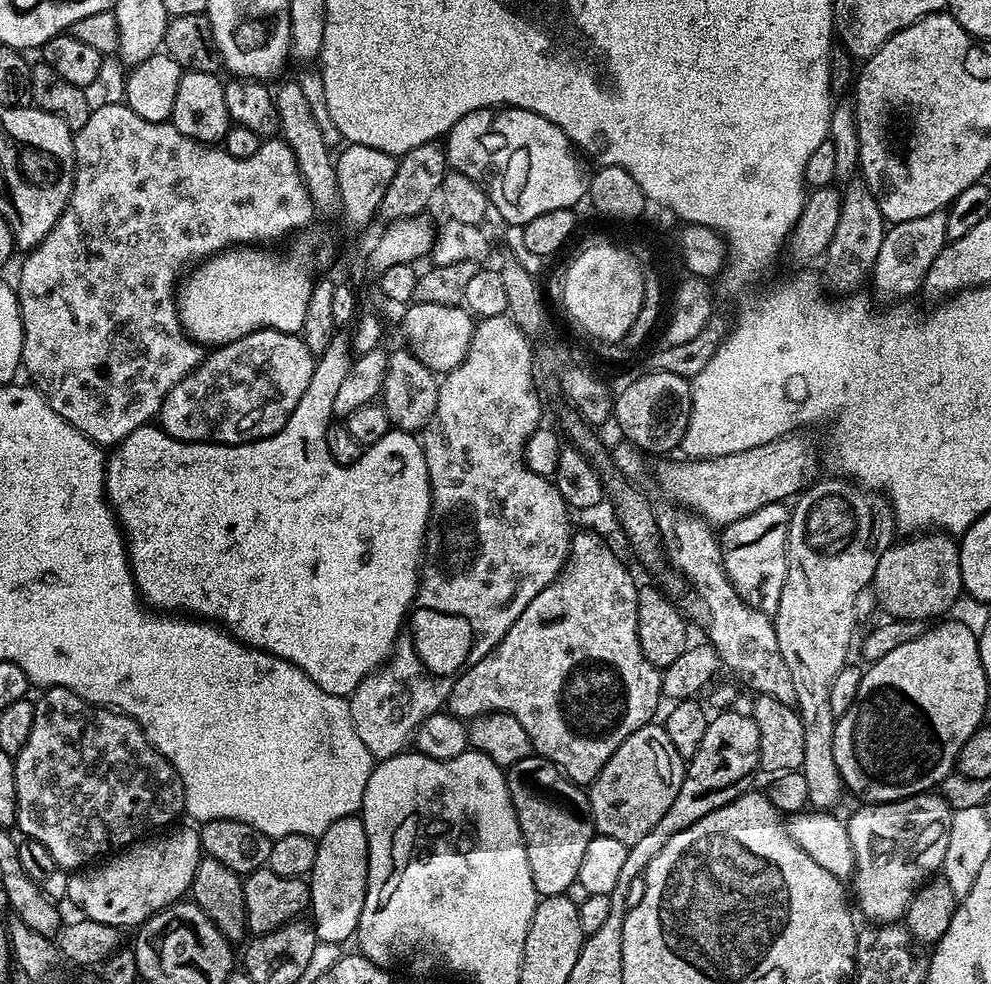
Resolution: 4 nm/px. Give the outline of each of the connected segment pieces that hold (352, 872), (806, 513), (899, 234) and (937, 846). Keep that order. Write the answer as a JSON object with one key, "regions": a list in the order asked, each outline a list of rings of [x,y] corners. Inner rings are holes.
{"regions":[[[[359,815],[338,818],[338,822],[331,824],[316,840],[316,857],[310,873],[310,919],[316,925],[316,939],[319,943],[343,945],[344,940],[351,941],[355,937],[367,889],[368,839],[363,819]]],[[[839,478],[840,480],[820,480],[809,483],[795,497],[790,508],[788,518],[788,569],[786,570],[786,582],[782,586],[782,598],[778,602],[778,610],[774,614],[776,633],[778,634],[778,650],[782,650],[782,658],[786,658],[786,666],[790,666],[790,674],[794,678],[794,694],[796,695],[795,709],[800,714],[802,722],[802,734],[804,735],[804,767],[802,769],[806,778],[806,794],[809,805],[816,810],[832,810],[839,802],[840,795],[845,795],[846,789],[844,779],[840,777],[838,766],[834,762],[834,730],[836,729],[837,716],[830,710],[830,686],[838,674],[838,670],[846,667],[844,660],[848,656],[848,647],[852,644],[852,631],[856,628],[858,617],[856,615],[856,599],[863,588],[869,587],[875,574],[875,567],[878,565],[879,556],[886,551],[893,543],[894,529],[896,528],[896,518],[892,514],[892,506],[888,502],[888,497],[879,491],[863,486],[857,486],[851,479]]],[[[943,211],[892,224],[884,233],[884,241],[870,271],[873,286],[884,296],[912,296],[915,292],[919,293],[934,258],[938,258],[947,243],[948,217]]],[[[921,794],[909,796],[906,800],[876,802],[871,806],[860,807],[864,808],[858,809],[846,820],[856,859],[854,900],[855,903],[856,900],[860,903],[860,912],[865,916],[865,921],[875,922],[877,925],[891,924],[903,917],[910,898],[920,889],[921,884],[943,869],[950,842],[953,810],[940,794]]]]}

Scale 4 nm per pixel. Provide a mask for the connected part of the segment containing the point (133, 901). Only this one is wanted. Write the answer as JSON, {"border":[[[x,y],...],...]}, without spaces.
{"border":[[[195,827],[167,832],[141,839],[108,858],[113,860],[105,859],[96,866],[101,868],[91,869],[93,872],[88,876],[88,889],[84,892],[88,899],[89,917],[113,926],[140,926],[155,912],[161,912],[169,904],[177,903],[183,897],[180,895],[183,892],[185,895],[191,889],[194,870],[202,859],[200,833]]]}

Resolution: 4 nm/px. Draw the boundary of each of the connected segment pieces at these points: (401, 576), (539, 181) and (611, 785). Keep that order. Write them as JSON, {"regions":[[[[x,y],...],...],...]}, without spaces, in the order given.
{"regions":[[[[330,343],[319,356],[310,386],[306,386],[306,394],[302,394],[298,406],[294,406],[286,426],[282,426],[278,434],[249,444],[202,444],[176,440],[159,427],[145,426],[134,430],[111,449],[112,456],[110,452],[104,469],[104,491],[126,537],[132,579],[136,581],[141,597],[153,609],[183,610],[193,617],[215,622],[227,629],[240,643],[260,652],[269,652],[298,666],[326,694],[348,698],[363,679],[393,655],[398,644],[396,635],[400,627],[405,627],[406,617],[413,607],[420,583],[424,538],[428,534],[428,522],[432,514],[432,487],[426,470],[423,443],[410,432],[389,430],[381,440],[367,445],[359,458],[350,465],[336,464],[334,458],[330,458],[326,430],[334,420],[332,406],[338,379],[336,348],[335,343]]],[[[479,108],[454,122],[447,132],[446,164],[451,171],[461,172],[470,178],[488,195],[489,205],[504,219],[505,225],[530,222],[530,218],[538,218],[538,214],[546,214],[549,210],[575,209],[576,203],[586,196],[586,172],[580,169],[576,161],[577,153],[566,133],[554,122],[542,118],[525,108]]],[[[663,723],[643,724],[602,766],[602,770],[587,789],[588,811],[595,831],[601,836],[613,836],[632,846],[635,840],[652,832],[654,822],[670,810],[670,802],[678,798],[682,786],[685,757],[674,750],[670,734],[666,734]]]]}

